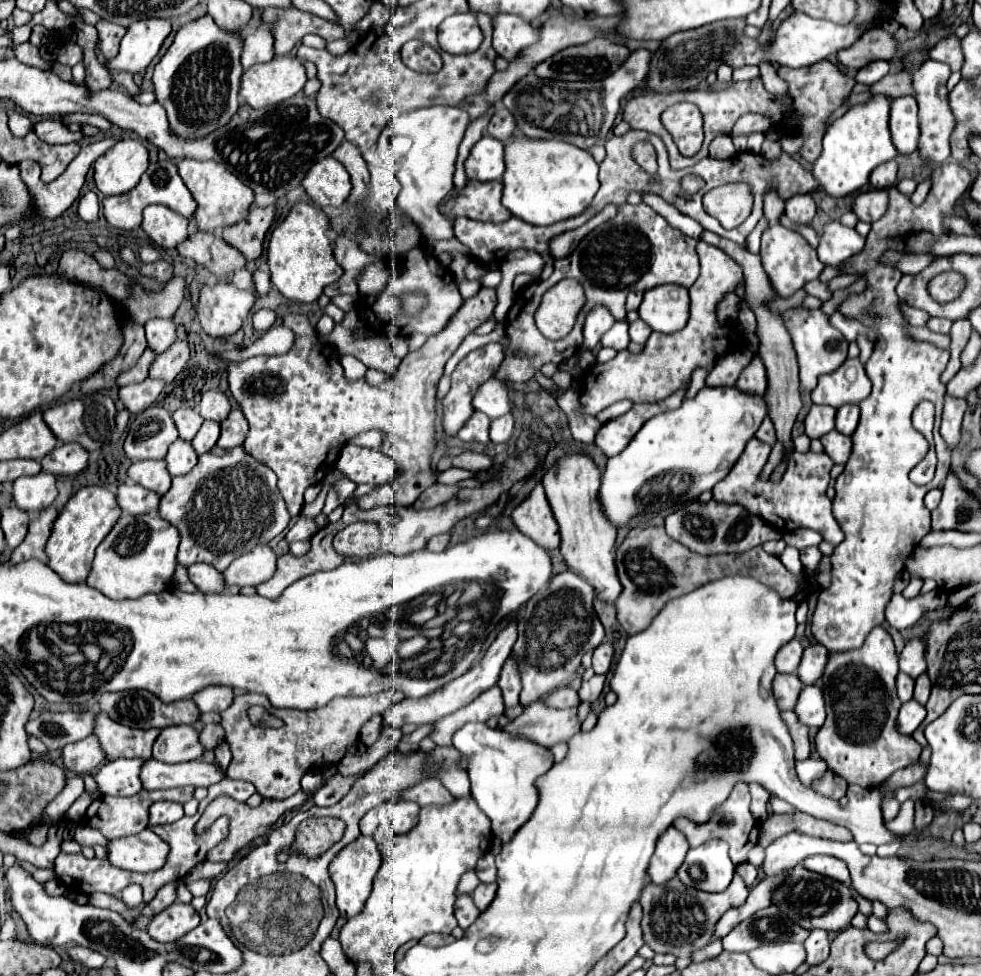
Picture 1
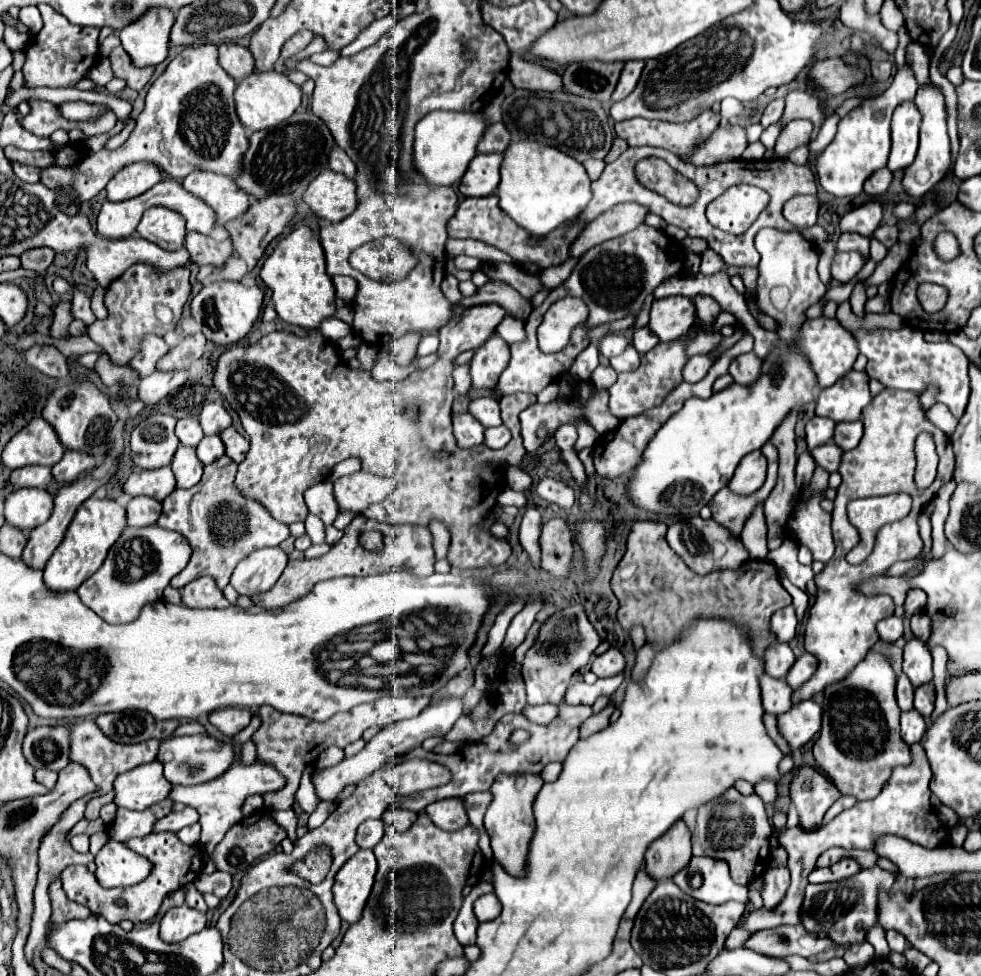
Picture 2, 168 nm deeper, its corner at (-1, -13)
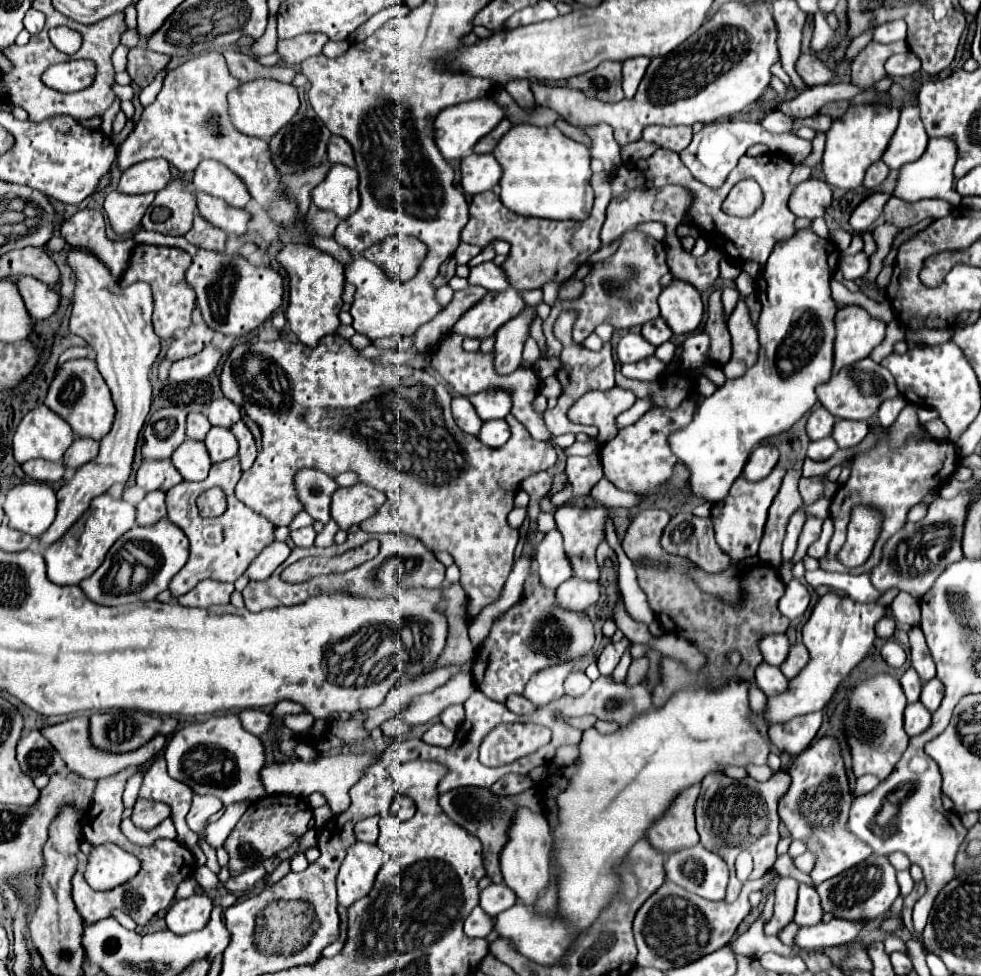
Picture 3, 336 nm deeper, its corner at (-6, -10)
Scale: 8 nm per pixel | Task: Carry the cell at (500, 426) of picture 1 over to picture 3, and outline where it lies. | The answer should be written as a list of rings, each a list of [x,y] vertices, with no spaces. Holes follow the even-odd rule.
[[[484,421],[478,433],[478,439],[488,447],[502,447],[510,437],[506,421]]]

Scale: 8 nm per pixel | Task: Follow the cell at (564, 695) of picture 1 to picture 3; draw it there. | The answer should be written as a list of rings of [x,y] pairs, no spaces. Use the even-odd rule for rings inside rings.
[[[522,695],[508,697],[508,699],[504,701],[504,705],[506,705],[512,713],[516,713],[516,715],[526,715],[526,713],[530,713],[530,711],[534,711],[534,709],[536,709],[536,707],[534,707],[528,699],[524,699]]]

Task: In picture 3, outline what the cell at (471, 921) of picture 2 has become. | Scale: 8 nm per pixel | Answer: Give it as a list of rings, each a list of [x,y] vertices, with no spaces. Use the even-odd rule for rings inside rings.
[[[476,907],[464,923],[464,933],[468,937],[488,937],[488,933],[492,929],[494,929],[494,919],[490,915],[486,915],[480,907]]]

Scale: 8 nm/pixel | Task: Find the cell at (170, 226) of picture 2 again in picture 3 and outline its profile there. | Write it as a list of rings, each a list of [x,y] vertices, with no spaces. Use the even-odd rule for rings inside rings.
[[[180,177],[170,179],[170,183],[156,193],[152,207],[168,207],[172,215],[164,223],[154,223],[150,219],[152,209],[148,209],[148,213],[142,217],[142,227],[146,231],[158,231],[162,235],[186,235],[192,227],[192,219],[196,213],[194,189],[188,181]]]

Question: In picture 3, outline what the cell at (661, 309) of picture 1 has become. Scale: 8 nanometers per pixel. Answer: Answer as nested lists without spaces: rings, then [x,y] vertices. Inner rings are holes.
[[[674,279],[668,287],[662,289],[658,297],[660,317],[676,335],[686,335],[696,331],[702,321],[704,305],[700,299],[700,291],[680,279]]]

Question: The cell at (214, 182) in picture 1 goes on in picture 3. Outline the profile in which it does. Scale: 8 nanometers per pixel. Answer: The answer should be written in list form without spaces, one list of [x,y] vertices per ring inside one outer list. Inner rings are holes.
[[[206,159],[196,167],[192,183],[196,191],[220,197],[234,207],[246,207],[250,201],[250,193],[244,181],[234,171],[226,169],[226,165],[214,159]]]

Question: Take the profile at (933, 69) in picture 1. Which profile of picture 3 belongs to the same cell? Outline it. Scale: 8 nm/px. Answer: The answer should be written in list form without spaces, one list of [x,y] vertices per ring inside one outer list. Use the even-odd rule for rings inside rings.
[[[930,139],[924,155],[918,161],[900,167],[900,175],[896,181],[894,197],[902,201],[922,201],[922,199],[944,199],[952,206],[958,206],[962,196],[952,187],[954,185],[954,169],[956,163],[956,145],[950,139]]]

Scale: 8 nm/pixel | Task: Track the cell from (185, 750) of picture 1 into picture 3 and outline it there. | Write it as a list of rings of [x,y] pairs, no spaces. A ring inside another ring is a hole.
[[[238,713],[214,715],[204,723],[192,723],[176,733],[166,743],[164,757],[168,761],[168,773],[172,779],[186,783],[196,795],[214,795],[230,805],[234,801],[256,801],[266,795],[262,789],[260,771],[266,763],[262,741],[242,729]]]

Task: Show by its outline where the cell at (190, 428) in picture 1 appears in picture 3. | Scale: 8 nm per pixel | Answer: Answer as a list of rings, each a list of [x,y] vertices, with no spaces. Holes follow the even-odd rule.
[[[190,413],[188,415],[188,429],[186,429],[186,435],[190,439],[198,439],[202,441],[206,437],[206,433],[210,431],[210,421],[204,413]]]

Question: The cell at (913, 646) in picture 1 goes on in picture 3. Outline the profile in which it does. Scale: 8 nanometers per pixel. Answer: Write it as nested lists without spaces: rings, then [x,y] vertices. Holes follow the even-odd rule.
[[[912,627],[908,631],[908,639],[910,639],[910,661],[912,661],[912,667],[918,671],[920,679],[924,683],[934,679],[936,677],[936,667],[934,667],[934,661],[930,657],[930,651],[926,647],[922,629],[920,627]]]

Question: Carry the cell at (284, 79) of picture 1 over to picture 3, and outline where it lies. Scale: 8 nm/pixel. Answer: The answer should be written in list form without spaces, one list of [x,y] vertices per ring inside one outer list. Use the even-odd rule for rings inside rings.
[[[258,79],[258,81],[242,83],[234,91],[228,93],[228,113],[230,113],[232,125],[244,135],[260,137],[266,141],[274,137],[278,129],[290,123],[298,107],[300,107],[300,101],[298,101],[298,93],[294,85],[286,85],[274,79]]]

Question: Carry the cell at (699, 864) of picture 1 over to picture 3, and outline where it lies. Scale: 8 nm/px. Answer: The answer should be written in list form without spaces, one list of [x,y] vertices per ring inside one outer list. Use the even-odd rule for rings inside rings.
[[[700,843],[670,853],[664,863],[666,877],[686,891],[710,901],[722,901],[728,885],[728,865]]]

